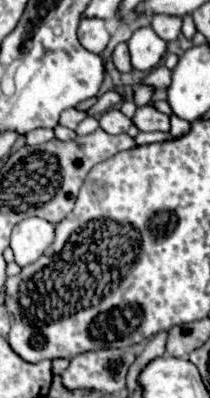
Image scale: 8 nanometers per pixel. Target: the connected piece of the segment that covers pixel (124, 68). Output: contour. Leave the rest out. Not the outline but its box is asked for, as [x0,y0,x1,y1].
[113,44,133,72]

